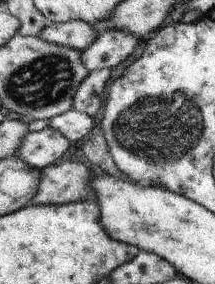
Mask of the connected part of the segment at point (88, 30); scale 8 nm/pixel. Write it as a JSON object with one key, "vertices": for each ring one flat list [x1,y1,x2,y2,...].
{"vertices":[[78,19,64,23,51,23,40,32,39,36,48,43,70,47,81,52,98,39,98,34,94,24]]}

